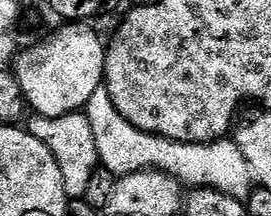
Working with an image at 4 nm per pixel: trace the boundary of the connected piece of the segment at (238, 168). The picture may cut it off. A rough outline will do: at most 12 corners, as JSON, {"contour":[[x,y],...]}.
{"contour":[[106,86],[85,110],[98,164],[158,171],[187,187],[246,199],[247,155],[234,140],[194,145],[147,133]]}

